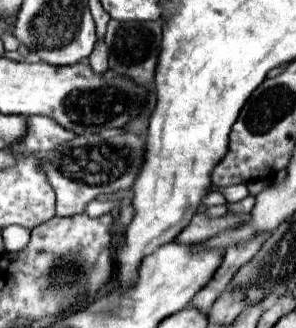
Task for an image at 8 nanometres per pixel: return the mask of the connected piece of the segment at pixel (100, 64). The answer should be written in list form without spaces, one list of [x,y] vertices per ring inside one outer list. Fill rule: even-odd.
[[[98,42],[94,52],[90,54],[90,66],[96,74],[102,74],[108,70],[108,48],[104,42]]]

